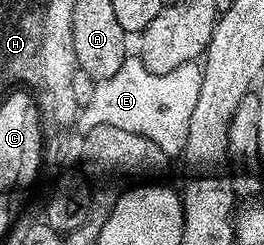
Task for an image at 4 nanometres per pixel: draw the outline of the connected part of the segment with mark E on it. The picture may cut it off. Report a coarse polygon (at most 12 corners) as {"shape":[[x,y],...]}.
{"shape":[[126,56],[75,129],[143,135],[180,158],[202,66],[147,71]]}

